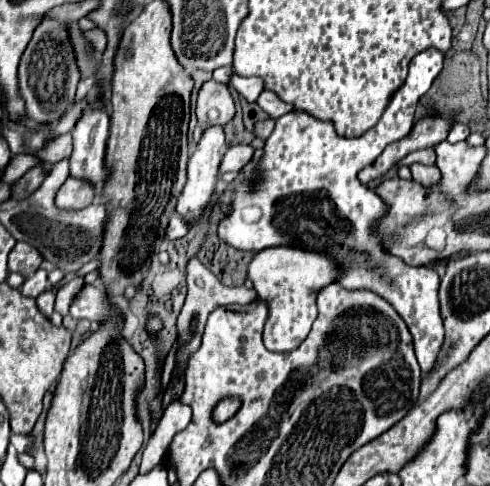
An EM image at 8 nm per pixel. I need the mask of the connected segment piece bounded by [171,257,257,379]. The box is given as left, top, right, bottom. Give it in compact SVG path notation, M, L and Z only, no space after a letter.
M191 257L187 261L187 299L185 299L183 309L181 309L181 315L177 317L177 343L175 343L177 347L175 347L175 367L173 367L171 379L179 379L179 377L185 375L187 361L199 349L205 321L207 321L209 313L215 311L215 307L229 305L229 303L243 305L243 303L249 303L255 297L257 297L257 293L253 289L247 289L247 287L225 287L225 285L221 285L219 279L207 267L203 267L203 263L197 257Z

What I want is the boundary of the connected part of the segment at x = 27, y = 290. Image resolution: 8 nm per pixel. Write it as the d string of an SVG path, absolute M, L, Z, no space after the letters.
M37 269L33 275L29 275L27 279L25 279L25 283L21 285L21 293L25 295L25 297L37 297L37 295L41 295L41 291L45 291L47 289L47 271L45 269Z

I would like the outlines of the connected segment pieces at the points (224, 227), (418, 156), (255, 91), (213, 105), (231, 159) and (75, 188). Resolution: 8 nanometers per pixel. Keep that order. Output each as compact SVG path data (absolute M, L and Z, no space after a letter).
M435 49L421 51L415 55L409 67L407 81L403 87L395 93L395 99L391 99L387 111L383 113L383 119L367 131L367 135L361 135L359 139L343 139L335 133L335 127L331 121L321 121L307 111L291 111L285 113L275 121L275 131L271 137L265 141L265 153L257 165L257 171L253 177L241 179L233 187L233 199L231 199L231 209L229 213L219 221L217 225L217 235L221 241L227 245L241 249L241 251L261 251L273 245L287 245L287 247L299 247L303 251L313 251L319 255L325 255L337 263L337 279L345 289L369 289L383 299L387 299L395 311L403 317L407 323L411 335L413 335L413 345L417 353L417 361L421 365L421 371L429 371L437 359L439 347L443 343L443 323L439 315L439 301L437 301L437 289L439 289L439 275L435 269L421 265L421 267L409 267L403 259L391 255L383 247L383 237L377 231L377 223L387 215L389 205L367 185L359 181L359 171L371 165L379 153L389 143L395 143L403 139L411 127L413 127L413 115L417 101L421 95L425 95L443 69L443 53Z
M427 149L427 151L415 151L411 155L407 155L407 159L403 159L403 165L411 165L411 163L423 163L423 165L435 165L435 151Z
M237 73L231 75L229 85L231 85L237 93L241 93L247 101L257 101L259 93L263 91L263 83L259 83L259 79L255 79L255 77L239 77Z
M213 79L205 81L197 93L195 113L199 125L227 125L235 115L229 87Z
M231 145L221 159L219 171L221 173L241 171L251 161L251 157L253 157L253 147L251 145Z
M69 177L57 191L55 203L59 209L83 209L95 199L95 187L87 179Z

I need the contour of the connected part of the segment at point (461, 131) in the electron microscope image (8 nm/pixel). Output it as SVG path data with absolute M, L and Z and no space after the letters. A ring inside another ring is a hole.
M451 125L447 141L449 143L457 143L457 141L465 141L469 135L469 127L467 125Z

